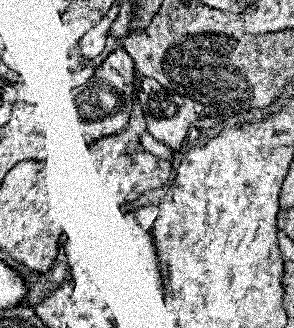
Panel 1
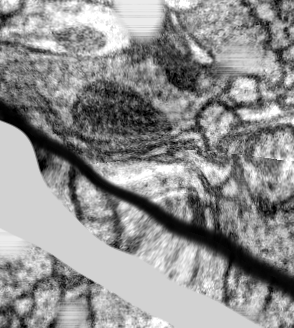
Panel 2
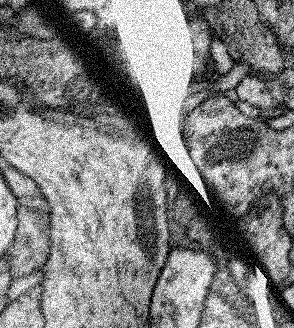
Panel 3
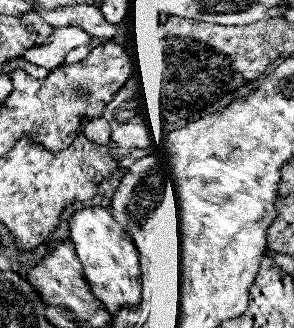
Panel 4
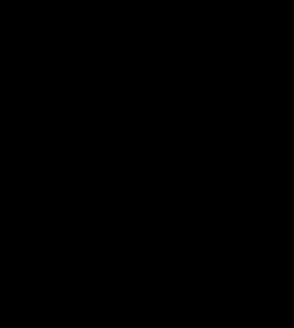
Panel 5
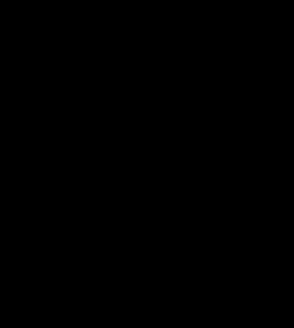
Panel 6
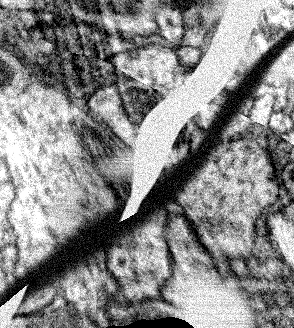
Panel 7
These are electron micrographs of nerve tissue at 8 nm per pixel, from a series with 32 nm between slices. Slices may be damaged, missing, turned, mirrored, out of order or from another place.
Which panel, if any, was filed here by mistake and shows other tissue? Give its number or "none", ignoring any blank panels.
none

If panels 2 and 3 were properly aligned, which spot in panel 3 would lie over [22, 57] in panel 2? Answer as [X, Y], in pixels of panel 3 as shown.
[22, 49]

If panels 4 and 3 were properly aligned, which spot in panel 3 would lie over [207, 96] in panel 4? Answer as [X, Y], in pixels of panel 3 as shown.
[87, 104]

